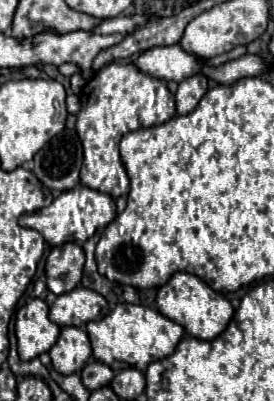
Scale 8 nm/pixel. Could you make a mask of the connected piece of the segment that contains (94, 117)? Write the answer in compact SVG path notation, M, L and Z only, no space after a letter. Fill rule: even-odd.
M108 64L98 70L82 88L76 132L84 146L84 166L80 182L88 188L110 194L112 198L128 194L128 174L122 166L118 142L124 134L164 124L176 114L176 102L166 82L142 74L134 64Z

